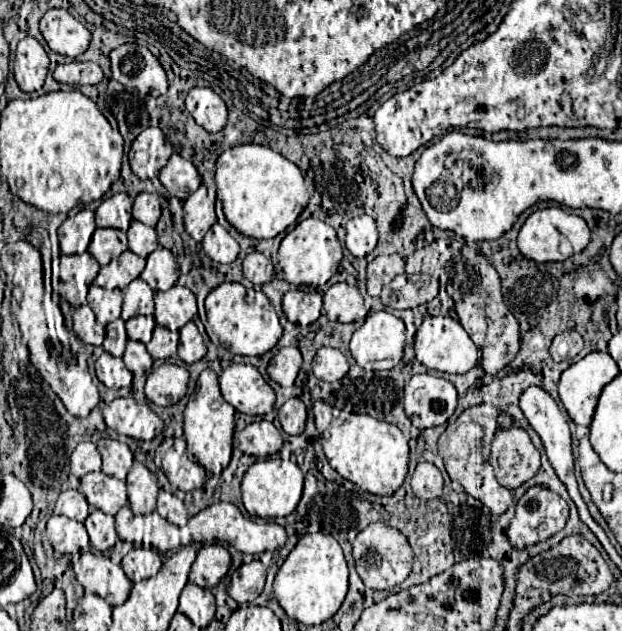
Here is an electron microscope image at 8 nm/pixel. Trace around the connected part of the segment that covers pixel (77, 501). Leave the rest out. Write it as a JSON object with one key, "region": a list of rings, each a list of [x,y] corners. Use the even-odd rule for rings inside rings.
{"region":[[[67,489],[59,495],[57,505],[55,505],[55,513],[65,515],[75,521],[85,521],[89,515],[89,505],[87,505],[87,499],[79,491]]]}

